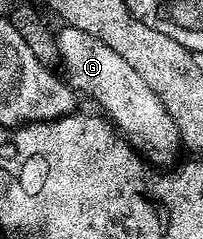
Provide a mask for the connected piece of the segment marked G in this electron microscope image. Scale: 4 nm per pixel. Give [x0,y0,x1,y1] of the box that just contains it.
[53,26,181,165]

